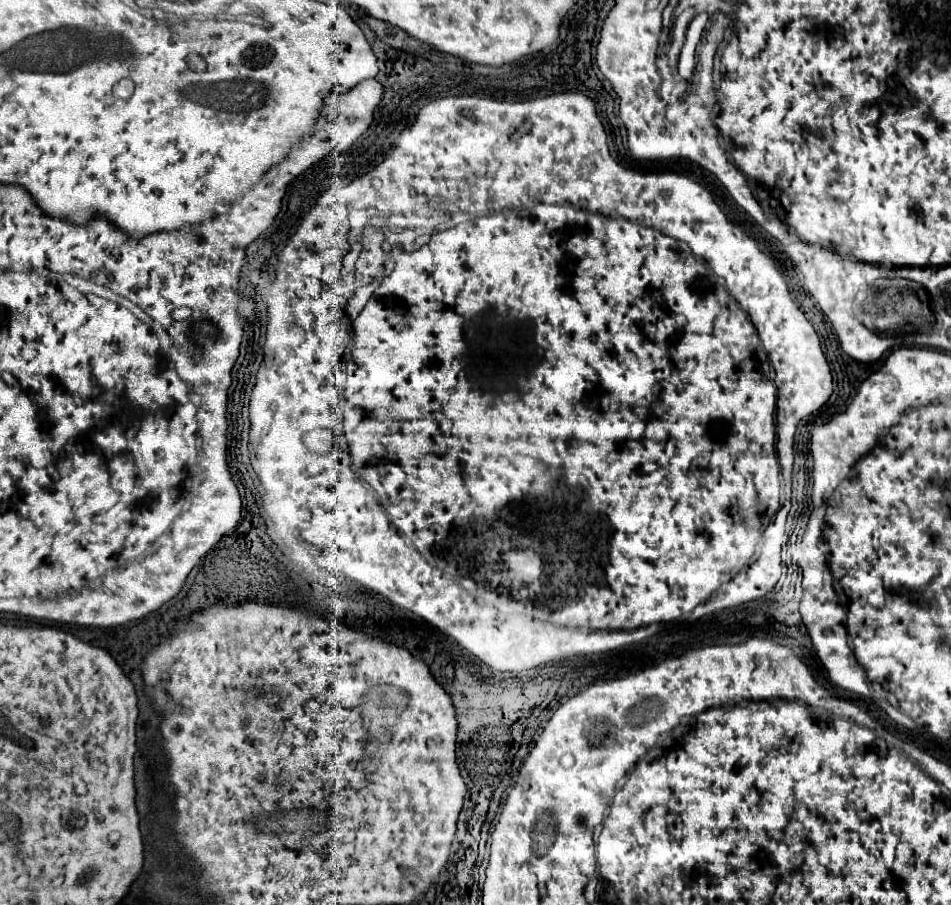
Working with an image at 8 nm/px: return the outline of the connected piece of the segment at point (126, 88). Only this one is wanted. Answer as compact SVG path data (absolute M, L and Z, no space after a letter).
M121 78L119 82L115 82L116 91L112 91L111 96L115 98L121 98L121 100L129 100L133 94L135 94L135 82L131 78Z

